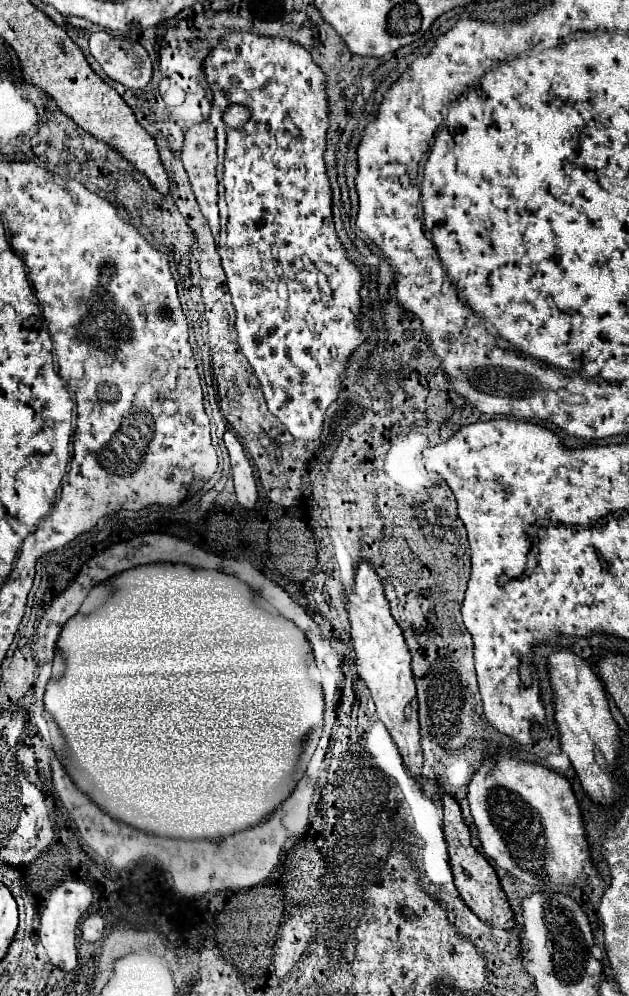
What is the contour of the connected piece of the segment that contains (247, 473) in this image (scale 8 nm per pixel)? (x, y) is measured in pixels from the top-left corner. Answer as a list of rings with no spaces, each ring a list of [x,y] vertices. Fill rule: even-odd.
[[[228,429],[224,433],[224,443],[230,455],[230,465],[232,465],[232,475],[234,475],[234,489],[236,489],[236,497],[238,503],[246,509],[252,509],[258,497],[256,491],[256,479],[254,479],[254,471],[252,465],[244,453],[242,443],[238,441],[238,437],[234,435],[232,429]]]

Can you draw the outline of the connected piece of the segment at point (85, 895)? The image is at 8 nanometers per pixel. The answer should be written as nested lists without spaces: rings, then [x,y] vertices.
[[[64,881],[60,887],[56,887],[46,905],[44,911],[40,915],[40,943],[44,945],[50,961],[60,967],[62,971],[72,971],[78,963],[78,955],[76,955],[76,925],[78,919],[82,917],[82,913],[86,913],[86,909],[92,903],[92,889],[82,883],[82,881]]]

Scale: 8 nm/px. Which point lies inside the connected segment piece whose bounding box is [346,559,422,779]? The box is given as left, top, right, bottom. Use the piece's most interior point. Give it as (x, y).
(383, 660)

